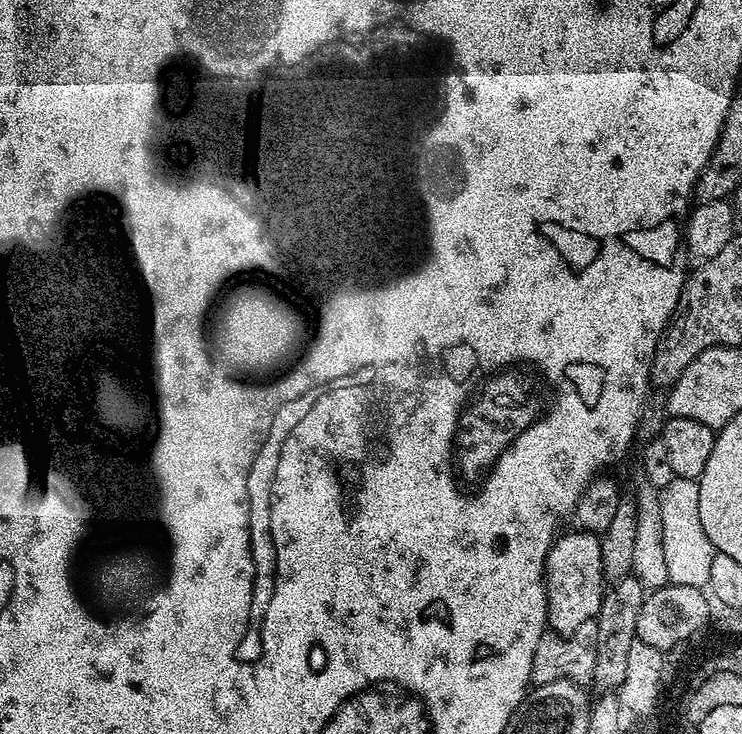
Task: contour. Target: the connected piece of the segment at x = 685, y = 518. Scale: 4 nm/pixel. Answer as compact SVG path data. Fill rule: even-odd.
M673 477L670 485L661 489L658 497L661 510L662 550L669 583L696 588L707 584L710 564L716 551L702 529L702 520L698 516L698 482Z

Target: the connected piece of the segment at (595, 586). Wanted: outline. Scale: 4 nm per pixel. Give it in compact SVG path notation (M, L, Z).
M575 530L557 535L544 563L544 589L548 607L548 628L560 636L568 636L578 626L596 619L606 591L602 570L600 537L594 532Z

